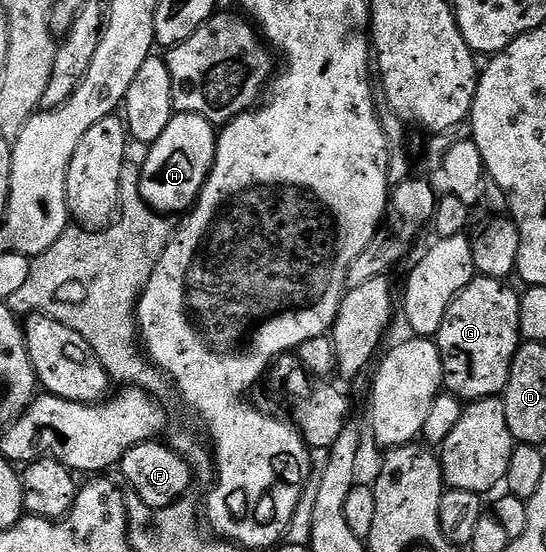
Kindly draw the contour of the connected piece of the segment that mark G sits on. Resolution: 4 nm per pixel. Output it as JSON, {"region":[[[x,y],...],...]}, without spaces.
{"region":[[[478,275],[456,296],[434,338],[442,355],[447,392],[465,403],[503,394],[512,360],[522,344],[519,310],[520,293],[498,277]]]}

